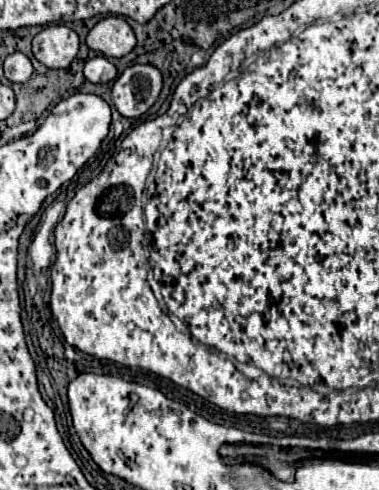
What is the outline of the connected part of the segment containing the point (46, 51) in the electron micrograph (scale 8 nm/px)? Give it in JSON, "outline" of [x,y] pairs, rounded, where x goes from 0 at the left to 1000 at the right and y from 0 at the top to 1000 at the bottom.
{"outline":[[[127,51],[84,84],[90,116],[132,141],[179,137],[201,116],[206,96],[211,80],[201,63],[174,51]]]}

